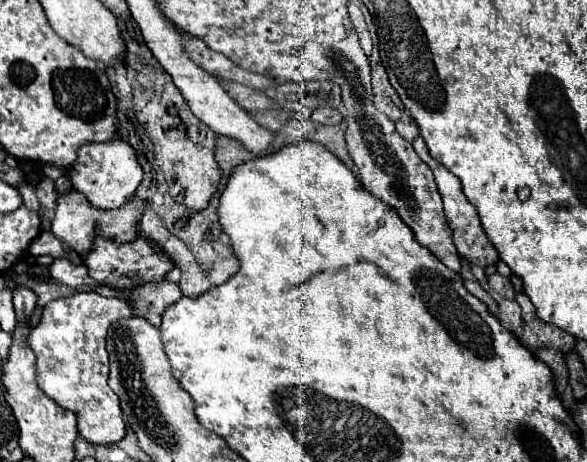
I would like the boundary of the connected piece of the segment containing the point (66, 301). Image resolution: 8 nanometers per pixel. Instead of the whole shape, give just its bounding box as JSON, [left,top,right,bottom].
[27,292,135,444]

